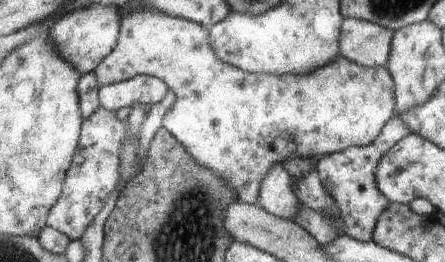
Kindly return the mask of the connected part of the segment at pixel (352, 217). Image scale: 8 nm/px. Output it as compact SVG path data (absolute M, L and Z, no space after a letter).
M394 115L386 128L383 128L383 132L381 132L379 139L375 140L375 143L369 144L369 146L347 148L346 151L331 154L331 156L323 156L319 159L321 181L341 208L347 235L353 239L362 242L373 241L379 216L391 204L391 200L387 200L377 186L377 166L379 166L381 158L409 134L412 134L412 131L411 128L407 127L406 121L401 116Z

